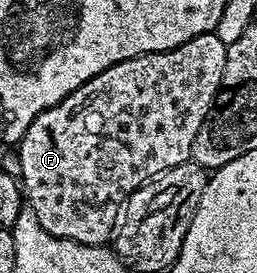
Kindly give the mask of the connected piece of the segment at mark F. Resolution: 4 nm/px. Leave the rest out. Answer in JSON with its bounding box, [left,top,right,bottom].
[17,31,227,246]

